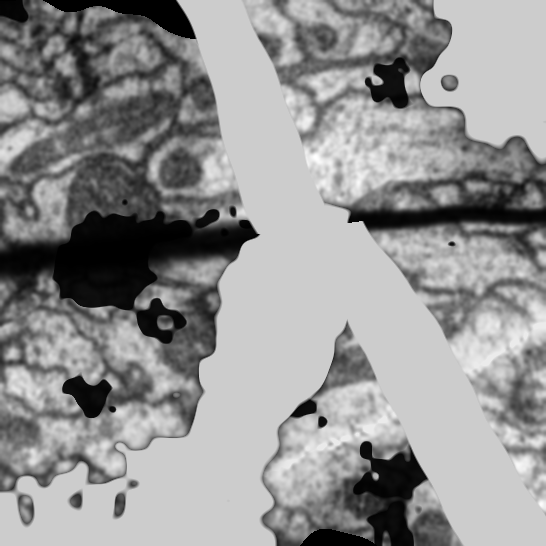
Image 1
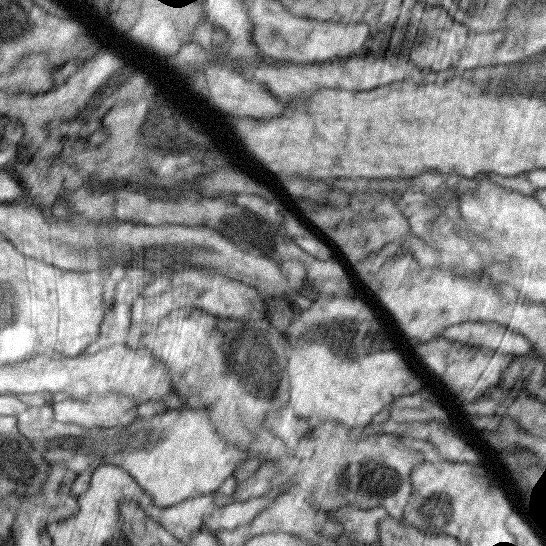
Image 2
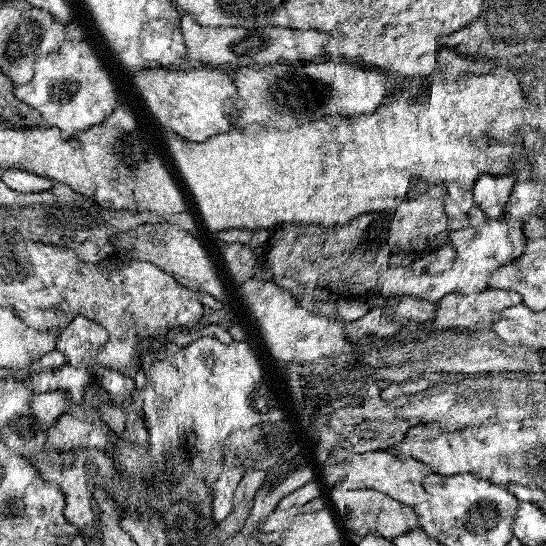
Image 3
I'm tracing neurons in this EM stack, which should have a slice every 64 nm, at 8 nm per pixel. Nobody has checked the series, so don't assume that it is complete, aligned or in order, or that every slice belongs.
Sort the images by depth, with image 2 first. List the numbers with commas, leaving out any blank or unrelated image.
2, 1, 3

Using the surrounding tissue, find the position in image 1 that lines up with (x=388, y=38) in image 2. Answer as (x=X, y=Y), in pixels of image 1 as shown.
(x=420, y=52)

